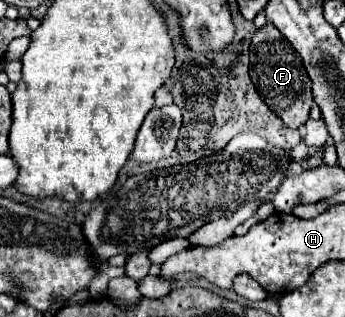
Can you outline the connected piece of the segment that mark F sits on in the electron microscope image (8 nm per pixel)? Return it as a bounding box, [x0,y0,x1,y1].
[250,23,312,129]

